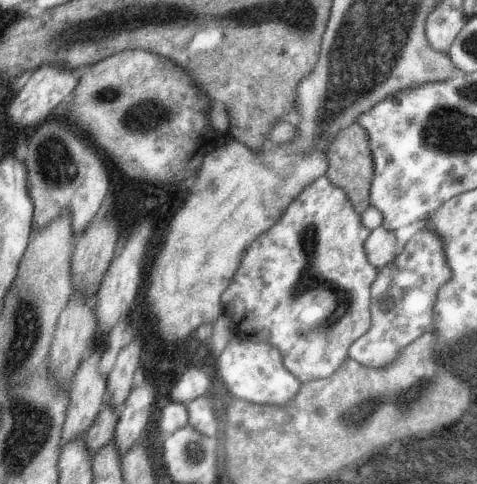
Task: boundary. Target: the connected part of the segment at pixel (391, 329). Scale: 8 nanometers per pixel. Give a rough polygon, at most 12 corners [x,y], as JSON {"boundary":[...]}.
{"boundary":[[422,225],[372,287],[349,356],[384,368],[432,329],[454,274]]}

